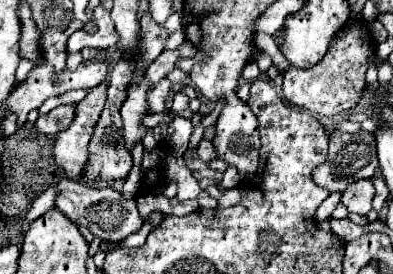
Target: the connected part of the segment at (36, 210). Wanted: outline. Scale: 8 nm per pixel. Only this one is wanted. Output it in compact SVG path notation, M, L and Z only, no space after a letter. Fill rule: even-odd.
M49 188L49 190L45 190L43 194L37 196L37 202L33 202L29 212L25 214L25 222L37 220L41 214L45 214L51 208L53 208L53 188Z

